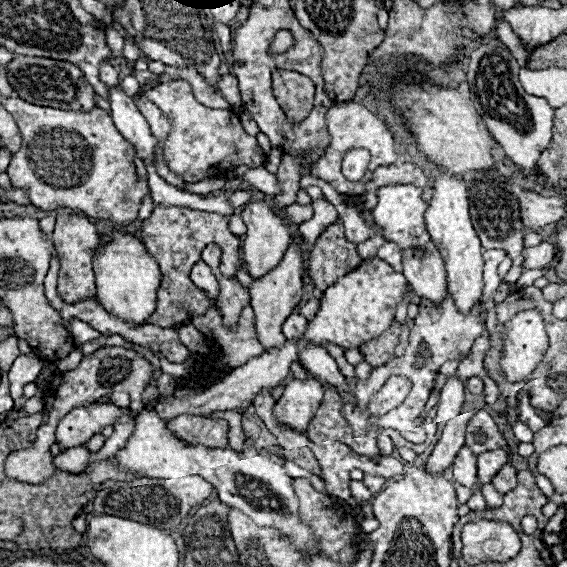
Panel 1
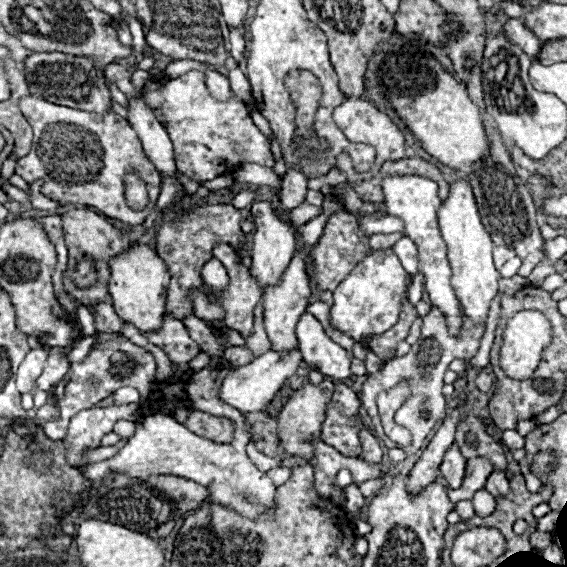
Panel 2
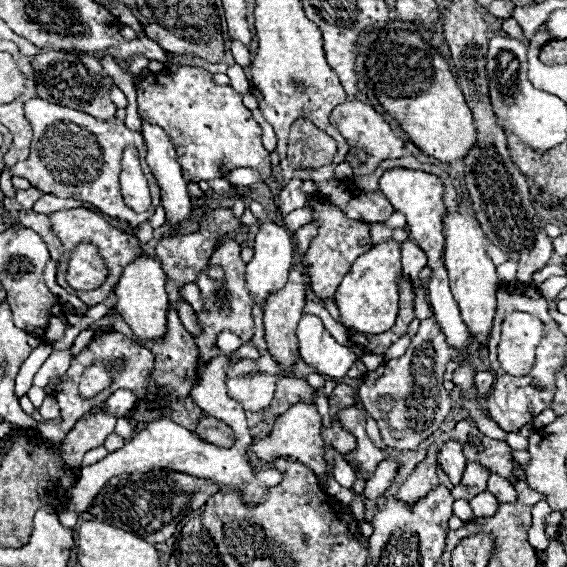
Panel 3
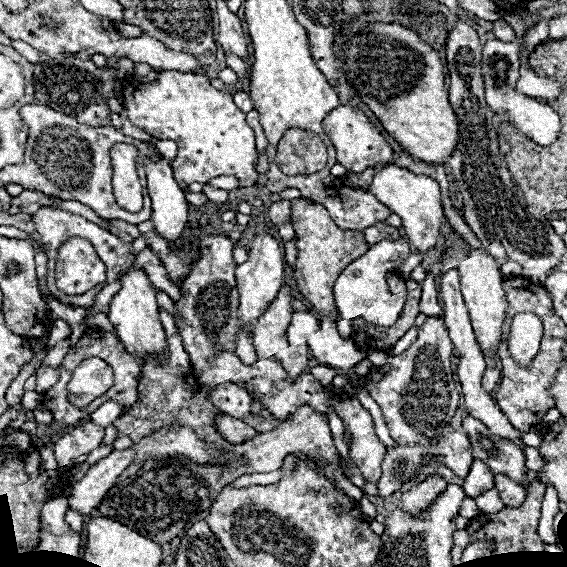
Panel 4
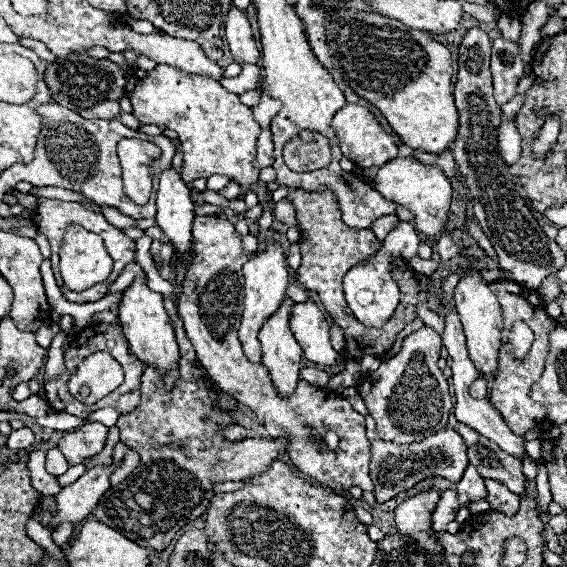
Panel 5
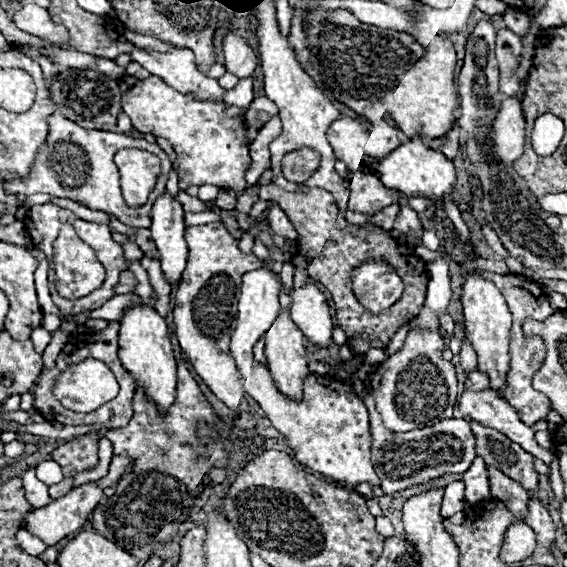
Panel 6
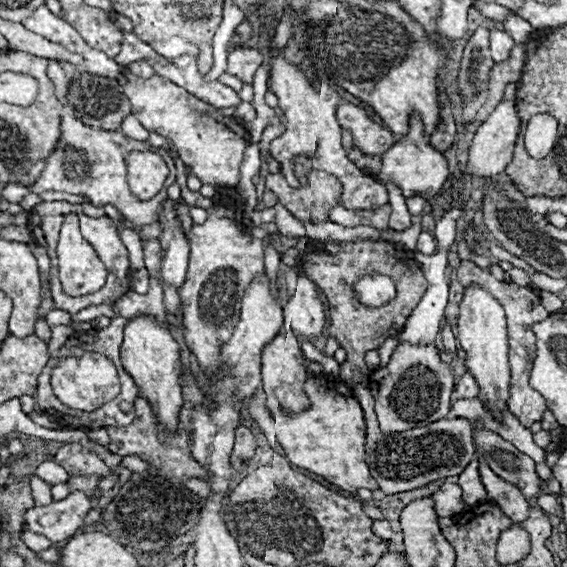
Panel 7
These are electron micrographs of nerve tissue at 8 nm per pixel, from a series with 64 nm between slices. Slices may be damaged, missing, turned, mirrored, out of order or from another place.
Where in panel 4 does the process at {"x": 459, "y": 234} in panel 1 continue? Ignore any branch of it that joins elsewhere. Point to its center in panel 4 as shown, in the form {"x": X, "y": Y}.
{"x": 481, "y": 282}

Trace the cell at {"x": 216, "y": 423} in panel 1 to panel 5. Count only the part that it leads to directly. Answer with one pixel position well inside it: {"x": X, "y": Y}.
{"x": 234, "y": 432}

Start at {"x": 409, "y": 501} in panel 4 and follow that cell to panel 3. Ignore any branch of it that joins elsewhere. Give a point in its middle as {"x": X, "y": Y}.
{"x": 424, "y": 479}

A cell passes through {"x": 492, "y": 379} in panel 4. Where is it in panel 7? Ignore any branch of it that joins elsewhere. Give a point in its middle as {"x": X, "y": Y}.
{"x": 467, "y": 388}

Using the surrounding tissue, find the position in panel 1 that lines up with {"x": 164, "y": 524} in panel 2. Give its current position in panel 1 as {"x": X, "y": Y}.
{"x": 174, "y": 521}

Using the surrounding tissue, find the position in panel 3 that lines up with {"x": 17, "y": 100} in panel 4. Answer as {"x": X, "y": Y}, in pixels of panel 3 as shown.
{"x": 24, "y": 96}

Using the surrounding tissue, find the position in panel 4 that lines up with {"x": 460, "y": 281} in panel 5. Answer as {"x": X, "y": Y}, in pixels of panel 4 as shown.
{"x": 467, "y": 277}

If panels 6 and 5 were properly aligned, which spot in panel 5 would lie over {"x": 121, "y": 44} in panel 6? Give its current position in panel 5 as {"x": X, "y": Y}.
{"x": 126, "y": 35}

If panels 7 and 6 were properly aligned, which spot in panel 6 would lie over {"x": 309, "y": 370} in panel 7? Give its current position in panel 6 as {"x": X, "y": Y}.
{"x": 313, "y": 369}

